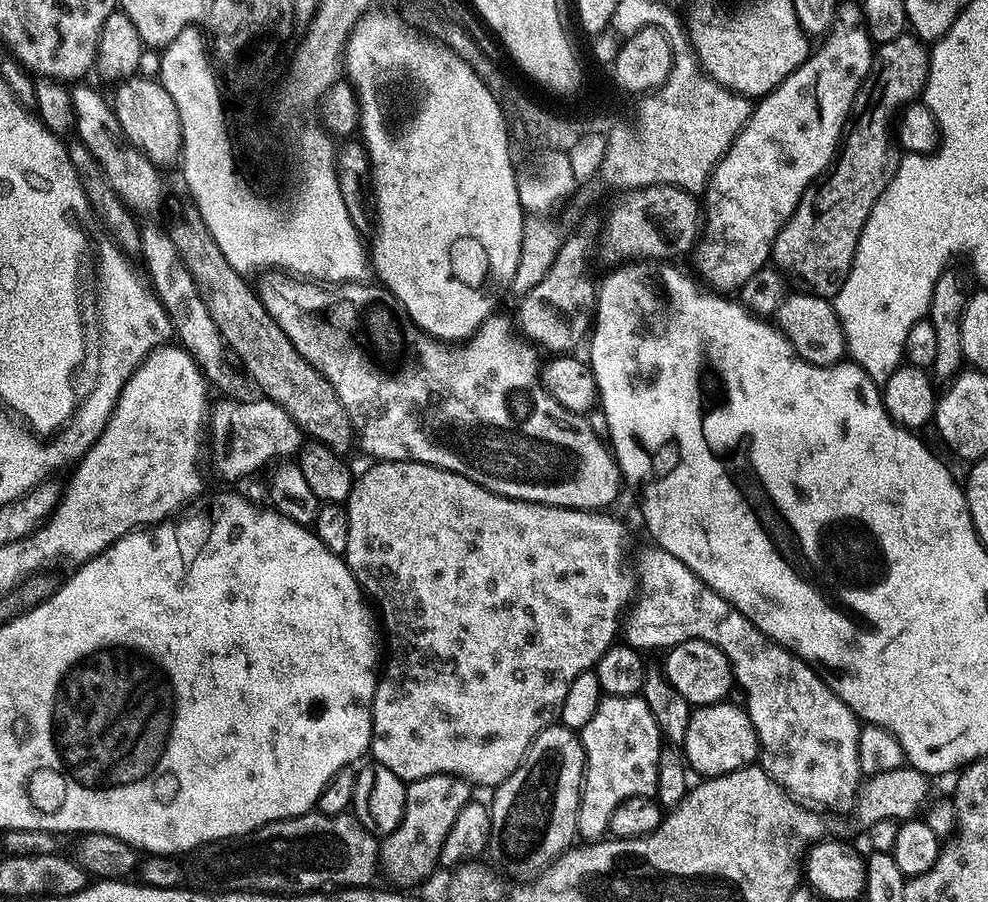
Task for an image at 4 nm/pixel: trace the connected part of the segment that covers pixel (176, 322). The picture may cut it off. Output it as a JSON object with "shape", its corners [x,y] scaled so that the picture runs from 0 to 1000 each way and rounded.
{"shape":[[[147,249],[143,254],[142,282],[148,288],[150,302],[156,313],[155,320],[171,350],[177,376],[181,376],[181,382],[193,392],[197,402],[203,407],[207,420],[236,443],[256,442],[257,430],[254,422],[246,414],[243,416],[233,412],[227,399],[229,386],[226,375],[203,335],[195,308],[184,290],[171,258],[158,251]]]}

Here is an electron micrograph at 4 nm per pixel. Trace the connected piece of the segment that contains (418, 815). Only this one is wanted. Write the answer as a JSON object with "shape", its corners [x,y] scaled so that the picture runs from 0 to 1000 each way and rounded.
{"shape":[[[432,860],[426,865],[416,866],[410,873],[409,879],[411,880],[411,889],[409,890],[407,911],[403,911],[400,920],[394,927],[388,928],[383,936],[384,961],[401,979],[398,980],[401,982],[409,982],[405,980],[425,980],[440,962],[443,962],[447,938],[451,933],[455,916],[460,916],[468,894],[472,894],[474,888],[479,886],[480,874],[466,860]]]}

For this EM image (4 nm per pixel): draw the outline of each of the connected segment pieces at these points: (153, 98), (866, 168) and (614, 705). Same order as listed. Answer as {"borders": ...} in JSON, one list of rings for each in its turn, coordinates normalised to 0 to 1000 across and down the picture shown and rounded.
{"borders":[[[[132,86],[122,92],[120,98],[115,110],[115,123],[126,154],[145,169],[155,183],[177,183],[183,176],[186,160],[185,142],[182,139],[180,118],[176,118],[176,109],[172,109],[172,104],[168,104],[166,96],[158,89]]],[[[926,38],[910,40],[905,47],[897,47],[886,54],[883,79],[862,116],[852,159],[837,192],[819,204],[806,225],[802,241],[789,252],[781,269],[780,292],[801,314],[803,310],[810,315],[806,317],[813,323],[823,328],[845,330],[848,322],[852,322],[862,298],[877,242],[907,191],[909,169],[905,163],[905,134],[912,122],[934,103],[939,89],[940,61],[936,45]]],[[[612,771],[605,787],[601,787],[601,796],[586,808],[585,815],[591,827],[593,855],[583,920],[592,932],[599,933],[603,931],[599,918],[610,918],[615,922],[615,912],[622,897],[619,891],[626,895],[632,887],[643,882],[665,881],[670,817],[651,771]]]]}

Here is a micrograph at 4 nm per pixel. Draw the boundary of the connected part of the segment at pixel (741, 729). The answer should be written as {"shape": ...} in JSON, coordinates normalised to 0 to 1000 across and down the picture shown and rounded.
{"shape":[[[730,778],[728,780],[715,780],[705,784],[700,790],[696,808],[692,815],[690,826],[690,837],[695,850],[702,857],[710,856],[707,859],[713,863],[722,860],[733,860],[736,856],[746,856],[748,851],[756,851],[766,841],[769,831],[769,819],[765,816],[763,805],[759,800],[756,788],[745,780]]]}

